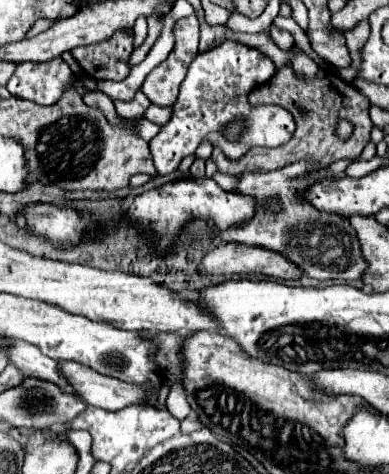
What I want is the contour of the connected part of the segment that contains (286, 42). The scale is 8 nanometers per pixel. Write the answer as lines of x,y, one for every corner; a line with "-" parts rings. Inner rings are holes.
270,27
270,37
272,37
272,41
280,47
280,49
284,49
284,51
288,51
288,49
292,49
292,45
294,45
294,37
288,33
288,31
282,31
282,29
278,29
278,27

